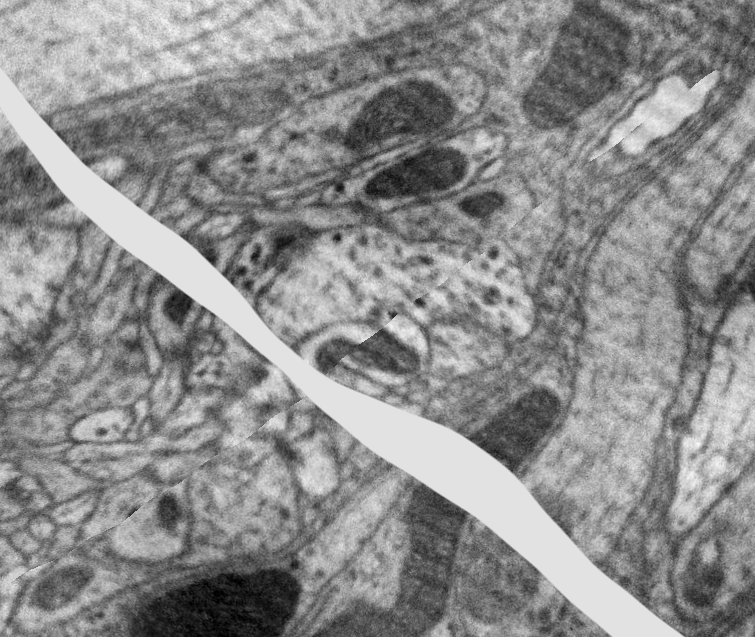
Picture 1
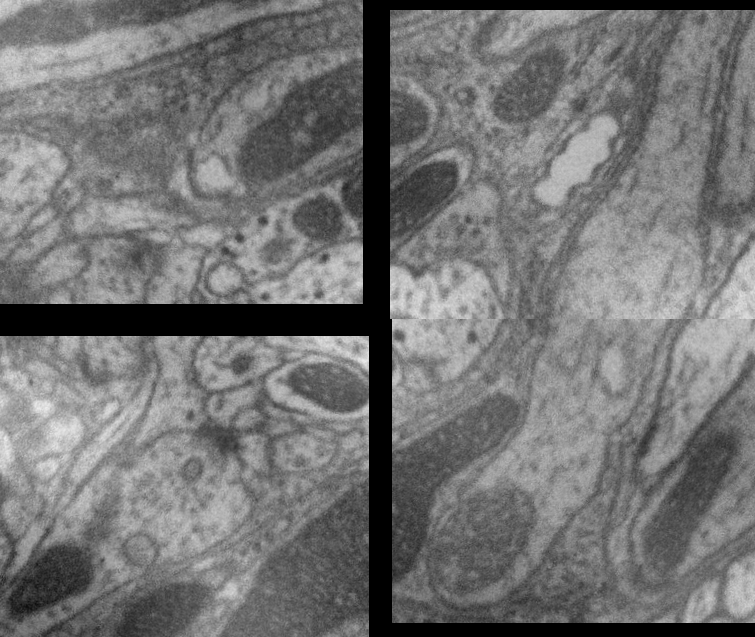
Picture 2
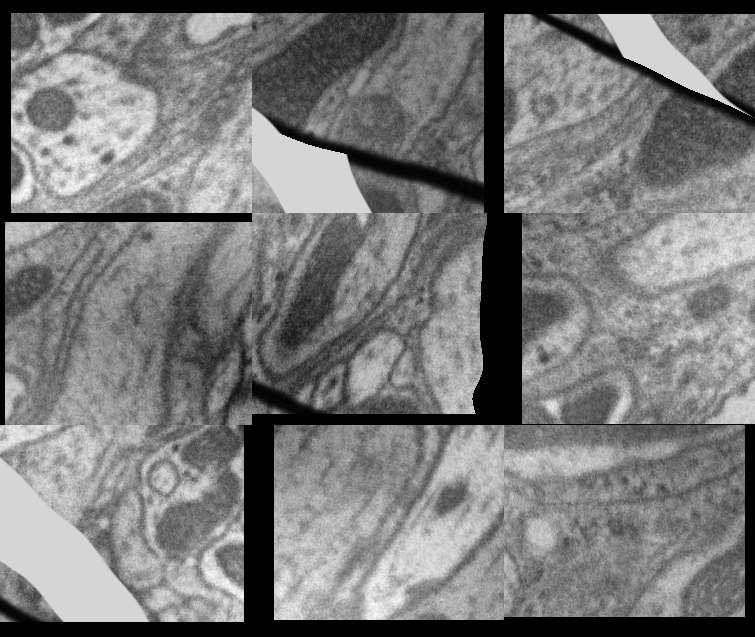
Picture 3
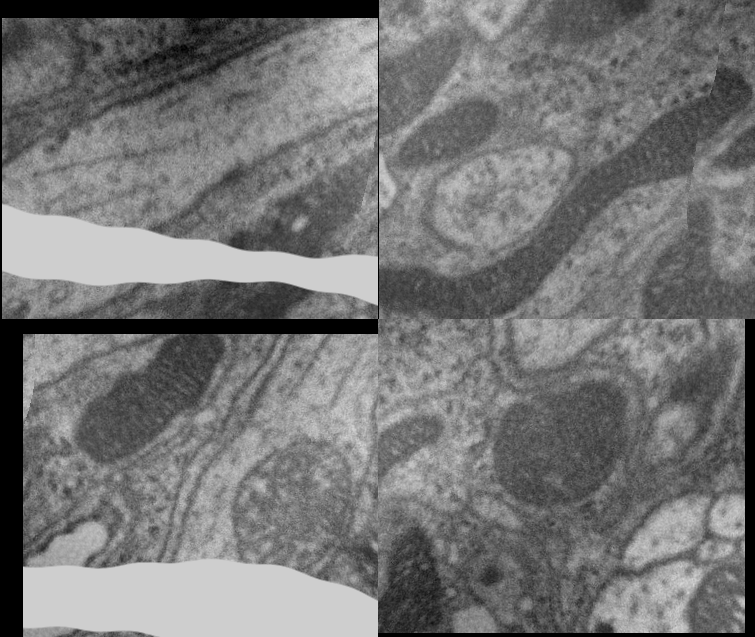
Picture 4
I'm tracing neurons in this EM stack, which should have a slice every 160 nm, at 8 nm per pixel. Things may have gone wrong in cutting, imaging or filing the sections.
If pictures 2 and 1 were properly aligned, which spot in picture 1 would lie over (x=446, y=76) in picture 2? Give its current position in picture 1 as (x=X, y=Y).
(x=464, y=74)

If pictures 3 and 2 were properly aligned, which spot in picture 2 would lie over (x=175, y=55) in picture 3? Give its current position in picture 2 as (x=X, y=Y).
(x=492, y=262)

